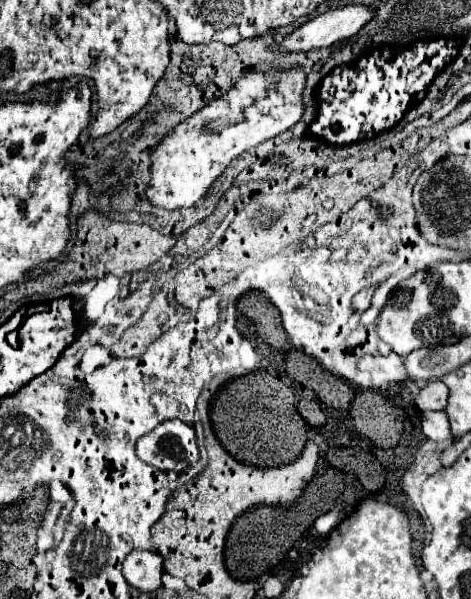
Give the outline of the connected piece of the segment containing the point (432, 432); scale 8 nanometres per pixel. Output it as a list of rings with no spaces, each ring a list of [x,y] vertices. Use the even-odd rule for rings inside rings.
[[[424,412],[422,414],[422,432],[430,440],[450,438],[450,424],[446,412]]]

